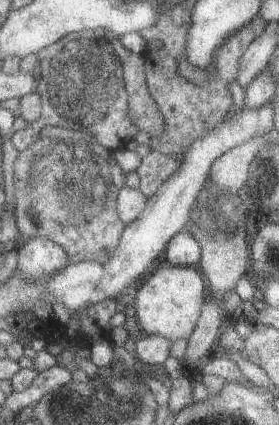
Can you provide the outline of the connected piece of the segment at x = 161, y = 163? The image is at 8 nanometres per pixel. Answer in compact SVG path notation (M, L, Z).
M150 150L140 158L139 166L134 170L139 178L138 189L141 194L149 197L169 178L177 168L181 161L177 160L172 155L165 156L159 154L155 150Z

